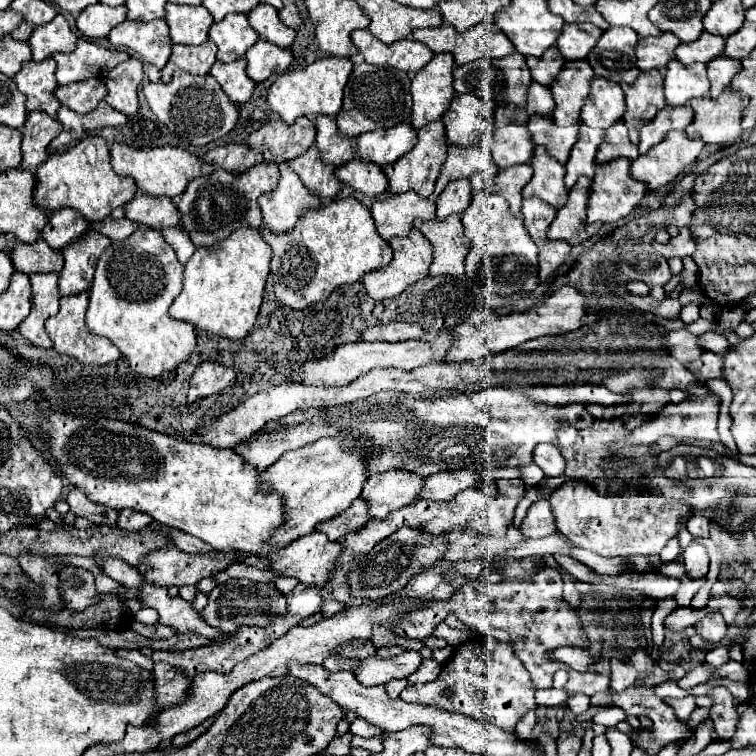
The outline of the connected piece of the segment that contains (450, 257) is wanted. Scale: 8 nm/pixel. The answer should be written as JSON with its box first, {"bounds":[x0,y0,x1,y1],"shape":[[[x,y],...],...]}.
{"bounds":[414,214,470,276],"shape":[[[452,214],[446,220],[416,220],[414,228],[420,230],[434,246],[434,262],[430,276],[462,276],[464,258],[470,250],[470,240],[464,236],[460,216]]]}

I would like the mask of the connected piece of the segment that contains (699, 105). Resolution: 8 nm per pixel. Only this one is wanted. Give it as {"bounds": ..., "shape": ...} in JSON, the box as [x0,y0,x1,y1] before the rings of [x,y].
{"bounds":[686,90,748,146],"shape":[[[726,90],[718,100],[698,98],[690,100],[690,106],[694,110],[694,120],[686,128],[688,138],[700,136],[706,144],[732,146],[742,134],[740,122],[748,106],[742,94]]]}

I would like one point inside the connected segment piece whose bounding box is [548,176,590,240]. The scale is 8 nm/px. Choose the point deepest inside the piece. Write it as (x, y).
(571, 218)

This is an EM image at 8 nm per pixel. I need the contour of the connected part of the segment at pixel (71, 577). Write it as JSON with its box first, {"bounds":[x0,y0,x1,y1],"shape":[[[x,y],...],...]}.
{"bounds":[58,566,100,612],"shape":[[[66,566],[58,572],[58,578],[60,594],[68,610],[82,612],[84,608],[100,602],[100,594],[96,592],[96,578],[90,570]]]}

